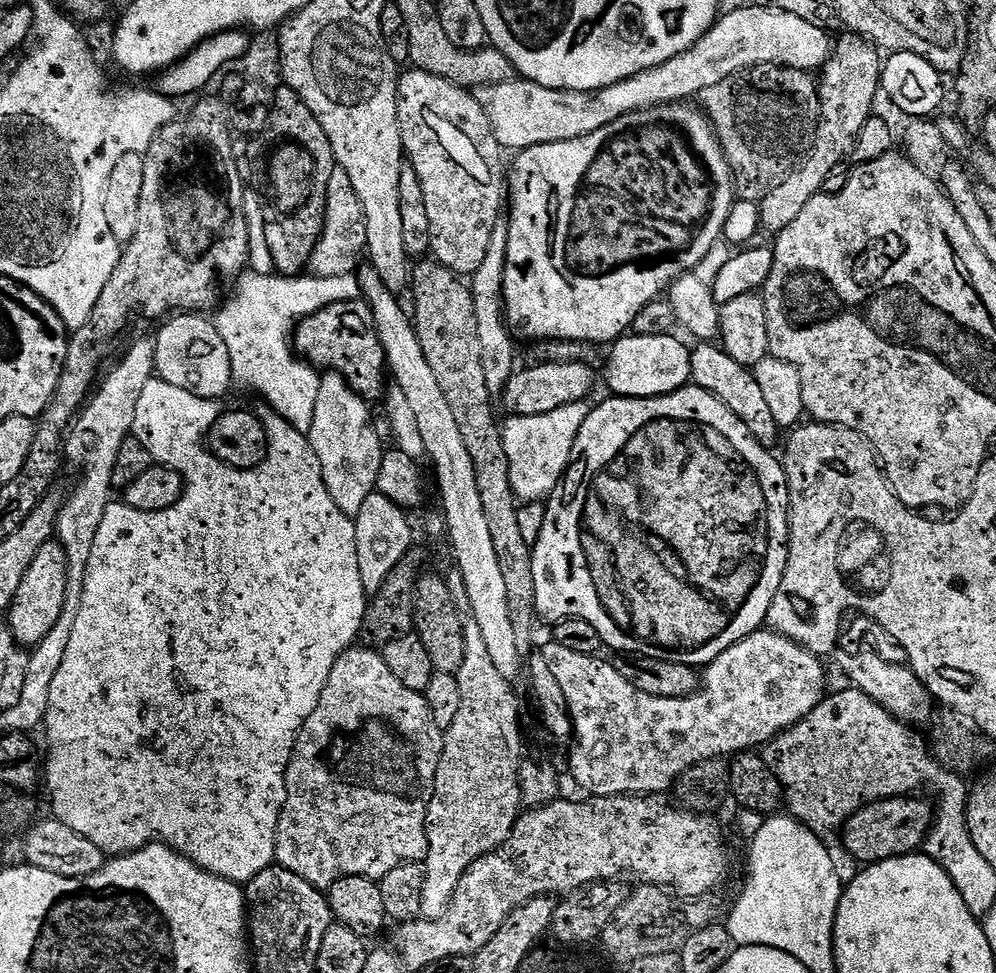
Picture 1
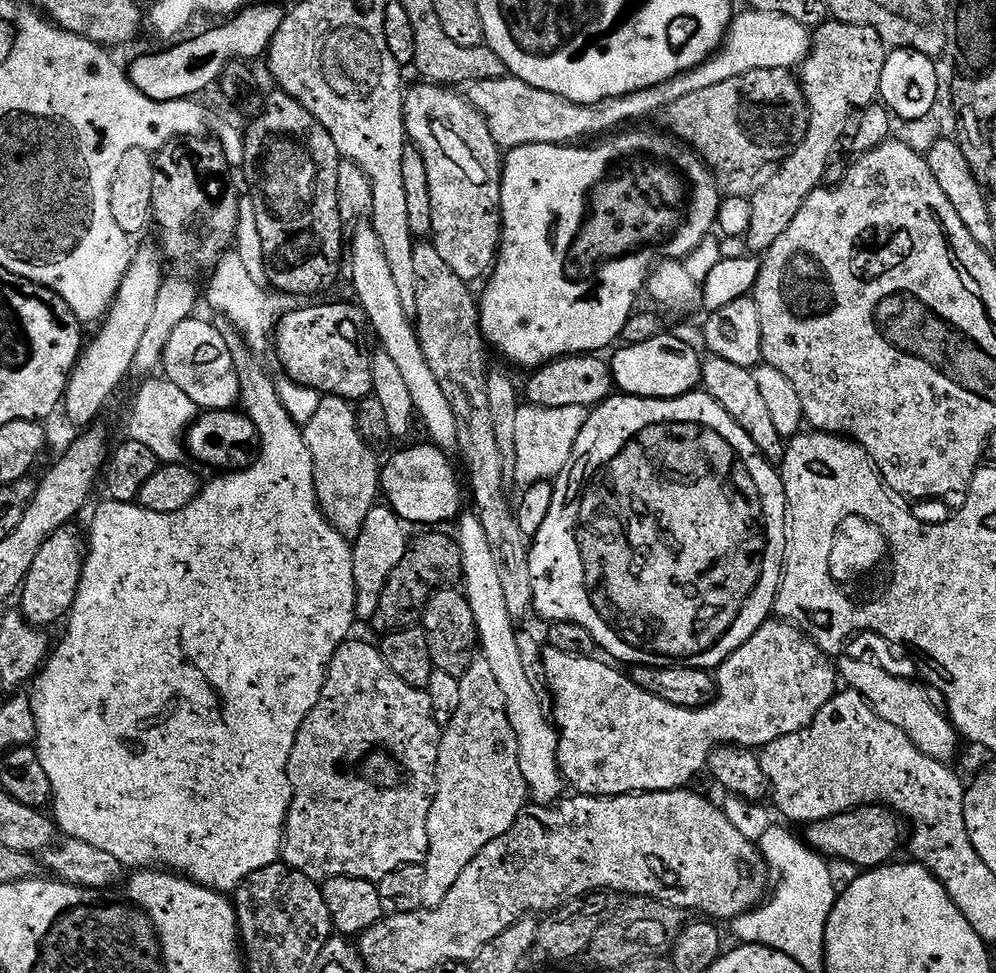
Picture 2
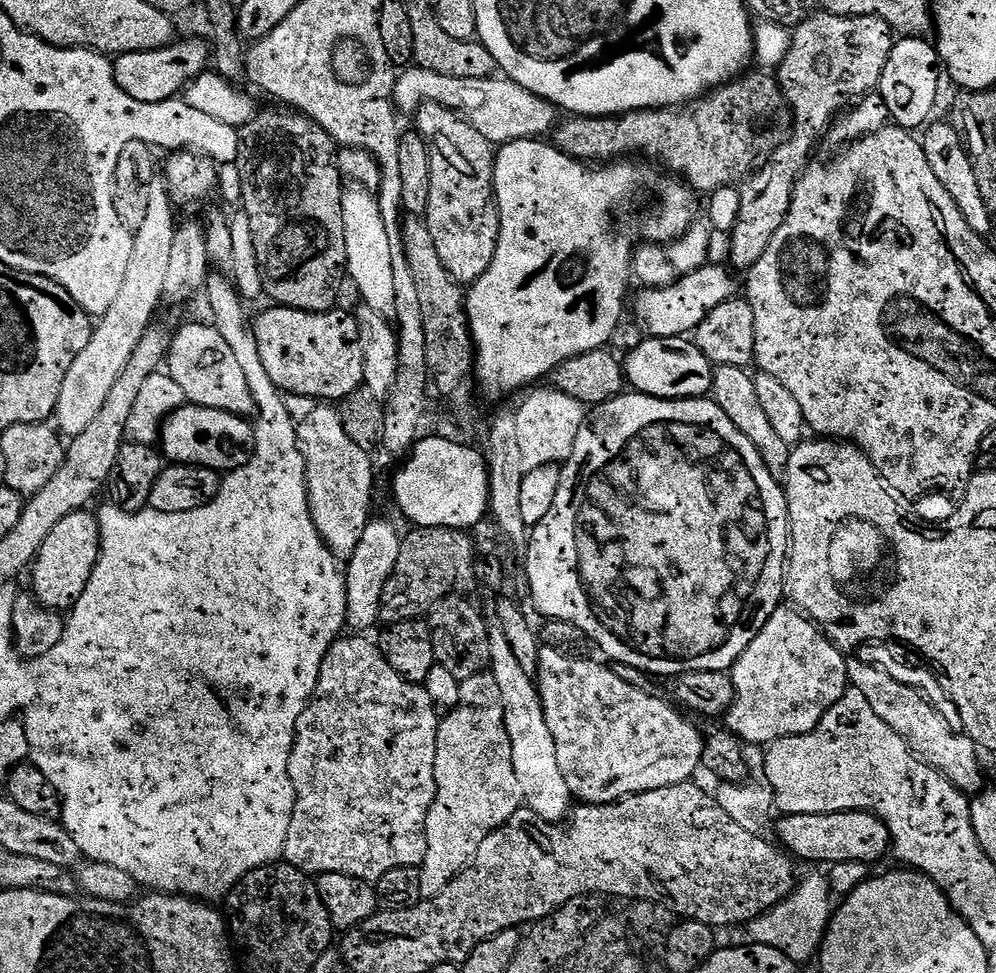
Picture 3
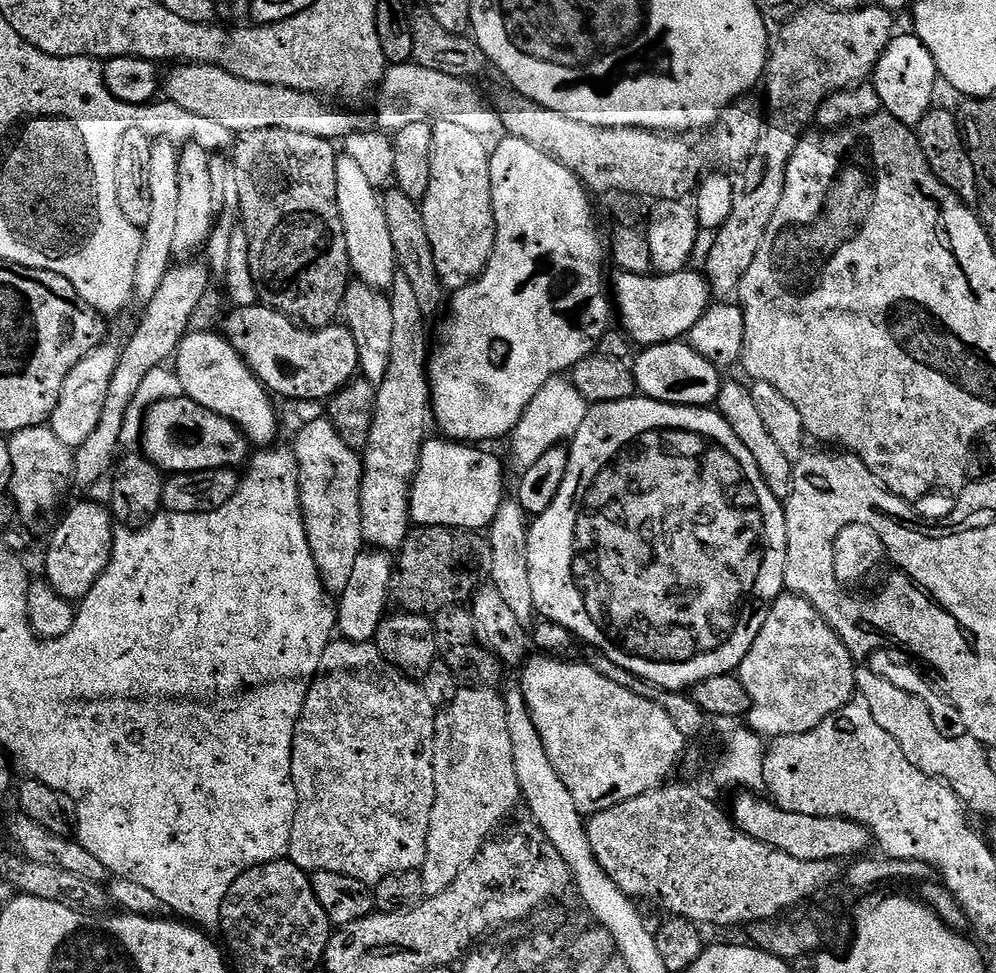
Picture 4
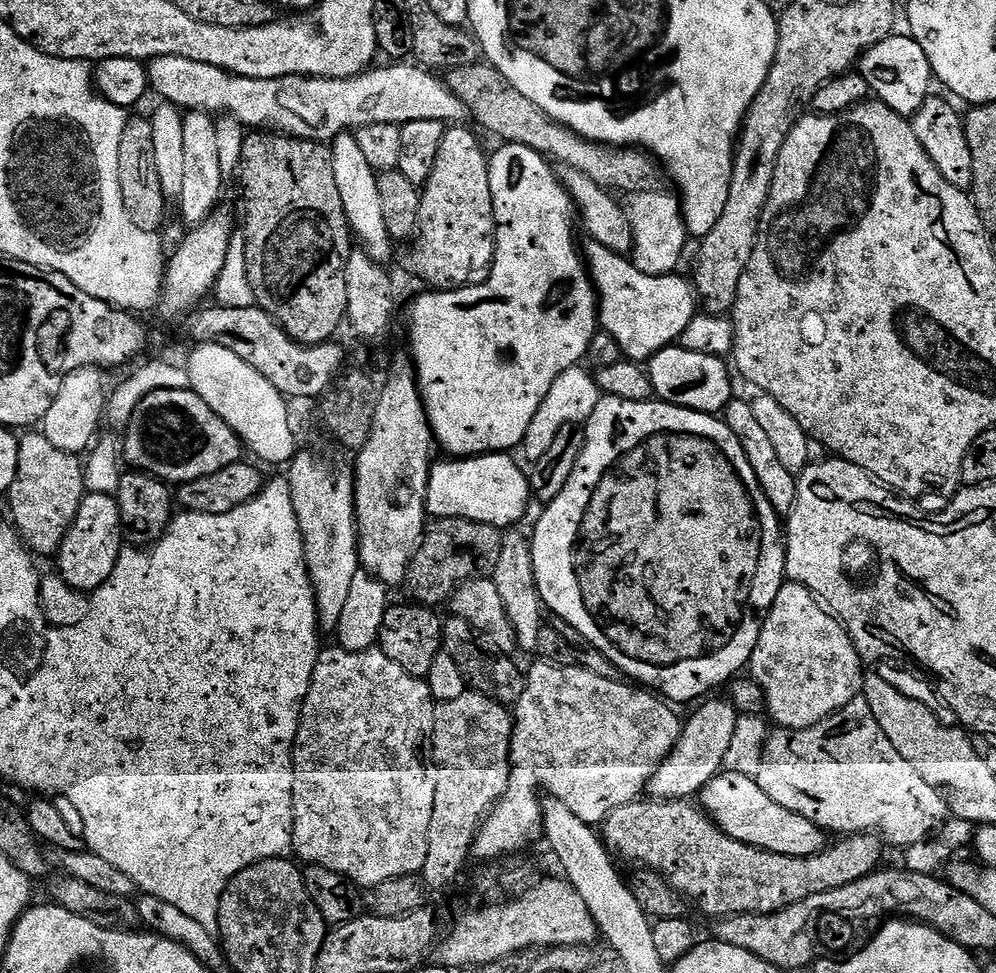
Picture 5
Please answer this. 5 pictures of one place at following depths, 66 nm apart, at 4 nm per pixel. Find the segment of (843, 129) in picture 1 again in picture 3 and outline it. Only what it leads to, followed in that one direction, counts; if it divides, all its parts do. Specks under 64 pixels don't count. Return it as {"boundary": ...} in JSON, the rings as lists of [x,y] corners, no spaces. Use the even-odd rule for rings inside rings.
{"boundary":[[[823,10],[795,25],[790,35],[792,49],[778,66],[778,79],[794,109],[794,127],[792,135],[763,168],[743,181],[740,217],[730,233],[732,245],[728,248],[733,269],[753,268],[758,258],[766,254],[770,238],[774,238],[790,210],[793,187],[813,159],[812,151],[823,141],[832,121],[849,107],[848,96],[856,102],[879,89],[894,43],[892,27],[880,16],[835,16]]]}

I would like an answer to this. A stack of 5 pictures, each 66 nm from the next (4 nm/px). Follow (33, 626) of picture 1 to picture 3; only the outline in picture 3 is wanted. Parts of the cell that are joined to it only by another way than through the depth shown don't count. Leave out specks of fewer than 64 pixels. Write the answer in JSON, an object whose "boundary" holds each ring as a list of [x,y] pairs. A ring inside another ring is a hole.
{"boundary":[[[85,510],[66,514],[54,530],[50,530],[42,550],[38,550],[30,565],[31,591],[45,604],[64,614],[83,601],[84,591],[94,574],[94,566],[100,557],[100,522],[95,511]]]}

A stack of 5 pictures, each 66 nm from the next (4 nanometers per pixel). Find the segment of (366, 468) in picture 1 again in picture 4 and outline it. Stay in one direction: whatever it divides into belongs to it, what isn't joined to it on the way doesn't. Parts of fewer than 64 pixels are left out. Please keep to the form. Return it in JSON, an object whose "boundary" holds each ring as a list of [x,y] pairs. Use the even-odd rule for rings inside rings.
{"boundary":[[[327,418],[305,424],[300,430],[294,451],[300,466],[300,509],[306,538],[320,571],[324,591],[339,594],[349,583],[355,559],[366,548],[362,530],[364,461],[359,451],[339,437],[338,430]]]}

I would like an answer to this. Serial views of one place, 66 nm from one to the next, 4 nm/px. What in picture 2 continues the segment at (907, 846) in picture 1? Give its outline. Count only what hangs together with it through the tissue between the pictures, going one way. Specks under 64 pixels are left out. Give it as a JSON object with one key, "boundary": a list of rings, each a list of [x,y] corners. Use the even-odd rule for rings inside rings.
{"boundary":[[[864,804],[807,825],[806,843],[825,858],[845,859],[861,870],[883,868],[900,848],[900,824],[901,817],[892,809],[882,804]]]}

